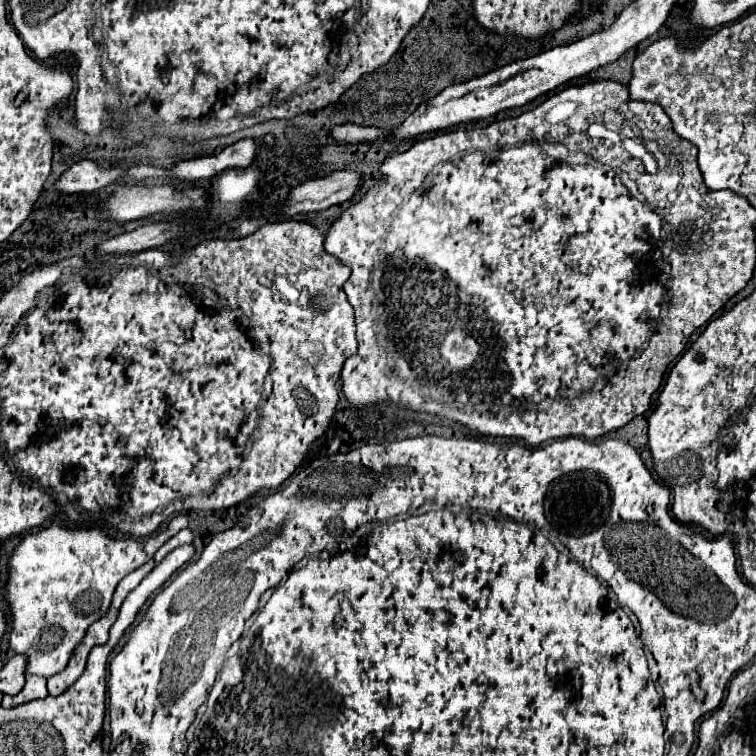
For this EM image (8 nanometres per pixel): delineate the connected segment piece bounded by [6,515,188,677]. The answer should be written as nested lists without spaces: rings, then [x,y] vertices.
[[[176,515],[166,531],[146,541],[110,539],[100,529],[66,529],[60,523],[26,535],[10,559],[6,599],[12,607],[10,647],[28,655],[28,673],[52,677],[64,671],[88,627],[106,615],[120,579],[150,561],[156,549],[184,527],[186,515]]]

